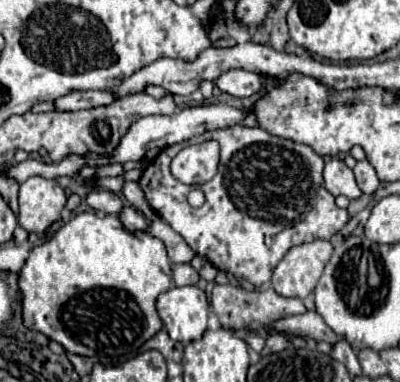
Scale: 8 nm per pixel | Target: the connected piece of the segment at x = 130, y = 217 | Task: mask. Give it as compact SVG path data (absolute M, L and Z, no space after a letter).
M125 206L123 208L123 216L119 216L119 220L123 222L123 226L129 232L149 232L149 222L133 206Z

